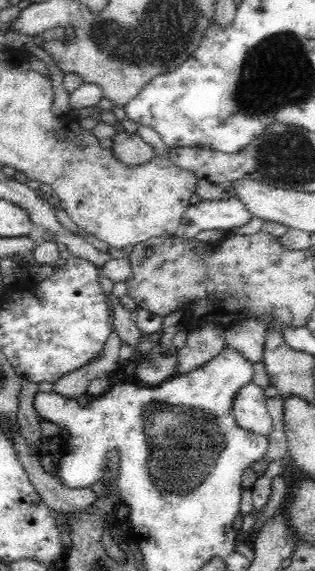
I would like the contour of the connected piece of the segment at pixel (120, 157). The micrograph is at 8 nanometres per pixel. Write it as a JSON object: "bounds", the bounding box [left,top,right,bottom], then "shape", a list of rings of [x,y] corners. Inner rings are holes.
{"bounds":[111,132,154,166],"shape":[[[116,132],[112,139],[111,151],[119,164],[140,166],[154,158],[154,149],[144,142],[138,133]]]}

